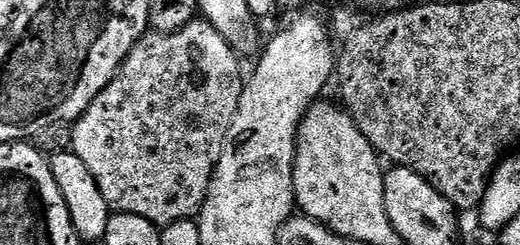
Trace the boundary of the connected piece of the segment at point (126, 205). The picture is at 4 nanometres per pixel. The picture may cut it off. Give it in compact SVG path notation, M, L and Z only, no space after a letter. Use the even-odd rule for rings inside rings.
M203 17L195 18L181 31L168 34L149 33L137 41L132 52L120 64L114 81L110 81L110 85L106 85L106 89L102 89L102 93L98 93L98 97L94 97L90 109L86 109L84 116L76 120L72 128L71 150L78 157L82 157L82 161L88 166L90 173L94 173L94 179L98 181L98 187L102 189L102 197L106 197L113 212L146 217L146 221L155 223L161 229L183 219L195 220L199 216L202 205L208 196L210 181L214 177L216 166L222 157L226 133L230 133L230 121L234 117L234 113L238 113L238 101L242 97L246 75L245 72L240 72L240 63L236 60L236 55L238 55L237 48L228 43L226 37L222 37L222 33L218 33L218 29L214 29L214 25L210 25Z

